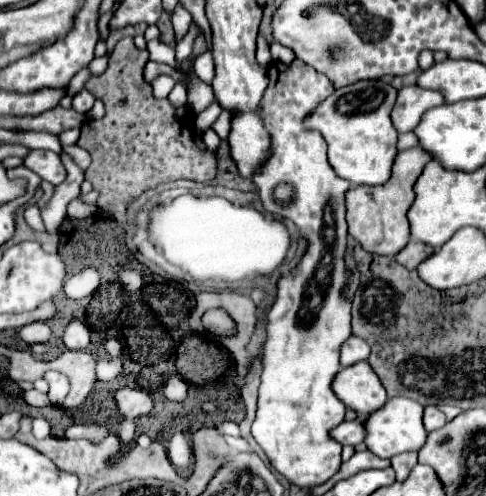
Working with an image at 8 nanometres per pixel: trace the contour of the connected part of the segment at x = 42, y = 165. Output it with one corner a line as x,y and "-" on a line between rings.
30,151
24,157
24,165
28,169
32,169
36,175
40,175
42,179
50,181
52,185
62,183
62,179
66,179
66,169
60,161
60,155
52,153
52,151

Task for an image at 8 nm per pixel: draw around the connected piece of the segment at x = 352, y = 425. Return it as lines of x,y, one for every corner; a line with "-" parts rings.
358,417
358,419
354,419
354,421
344,421
344,423
340,423
338,427
334,427
332,431
330,431
330,437
334,439
334,441
338,441
340,445
358,445
358,443
362,443
362,439
364,439
364,431
362,431
362,419
364,417

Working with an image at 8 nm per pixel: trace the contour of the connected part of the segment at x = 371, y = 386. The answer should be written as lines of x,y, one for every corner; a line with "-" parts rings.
358,361
356,365
340,369
332,381
332,391
348,409
354,409
358,415
376,411
388,399
368,361

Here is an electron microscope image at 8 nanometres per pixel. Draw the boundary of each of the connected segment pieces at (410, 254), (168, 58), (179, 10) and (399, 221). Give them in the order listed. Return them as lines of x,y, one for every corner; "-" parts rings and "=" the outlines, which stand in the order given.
410,241
394,259
396,259
396,263
400,263
400,265
406,267
408,271
412,271
412,269
416,269
416,265
418,265
422,259
426,259
432,251
434,251
434,249
432,249
432,247
426,247
424,243
414,243
414,241
=
154,39
154,41
148,41
148,53
149,59
152,61
162,61
162,63
170,65
176,73
186,73
182,63
176,61
172,45
166,45
166,43
160,43
160,39
=
178,3
173,11
171,21
174,29
174,40
175,43
178,43
187,33
193,18
190,12
186,11
186,9
=
420,147
398,151
392,167
392,177
386,185
378,187
352,187
346,191
346,223
348,223
348,235
352,235
364,251
376,253
376,255
396,255
408,241
408,219
406,211
414,199
412,187
418,175
422,173
424,165
432,157
426,155
426,151
420,151

